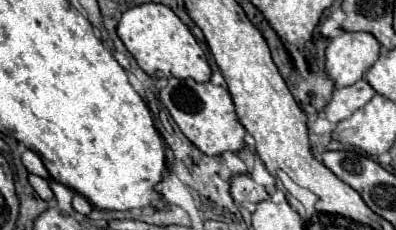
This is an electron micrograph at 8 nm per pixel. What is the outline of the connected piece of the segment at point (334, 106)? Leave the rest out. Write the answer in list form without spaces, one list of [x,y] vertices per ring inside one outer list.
[[[366,79],[356,81],[350,87],[342,87],[342,89],[334,89],[330,103],[324,109],[324,117],[330,123],[338,123],[346,117],[350,117],[356,109],[364,107],[372,97],[374,97],[374,89],[368,85]]]

